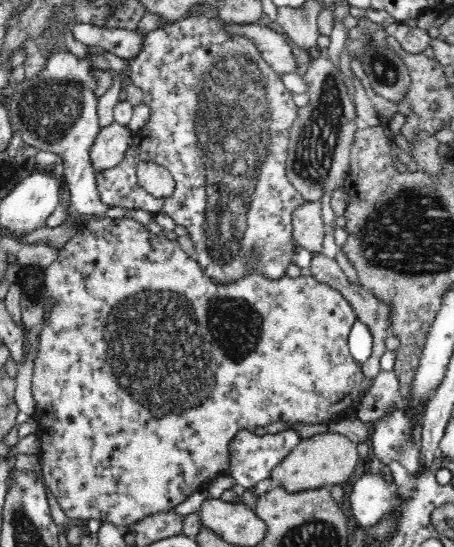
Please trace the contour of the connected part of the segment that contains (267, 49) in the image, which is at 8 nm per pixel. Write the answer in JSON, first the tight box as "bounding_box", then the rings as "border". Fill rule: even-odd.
{"bounding_box":[225,23,297,77],"border":[[[255,23],[245,25],[226,25],[225,30],[231,34],[249,36],[259,46],[261,57],[281,77],[293,75],[297,71],[297,62],[293,50],[280,32],[267,26],[257,26]]]}

